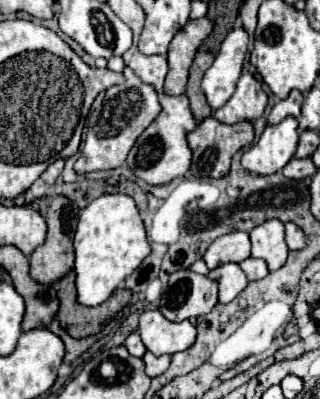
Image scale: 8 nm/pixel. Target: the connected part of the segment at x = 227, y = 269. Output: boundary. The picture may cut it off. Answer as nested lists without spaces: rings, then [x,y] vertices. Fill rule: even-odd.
[[[222,264],[210,270],[208,276],[220,284],[220,296],[218,296],[220,304],[232,302],[248,284],[248,278],[238,264]]]

